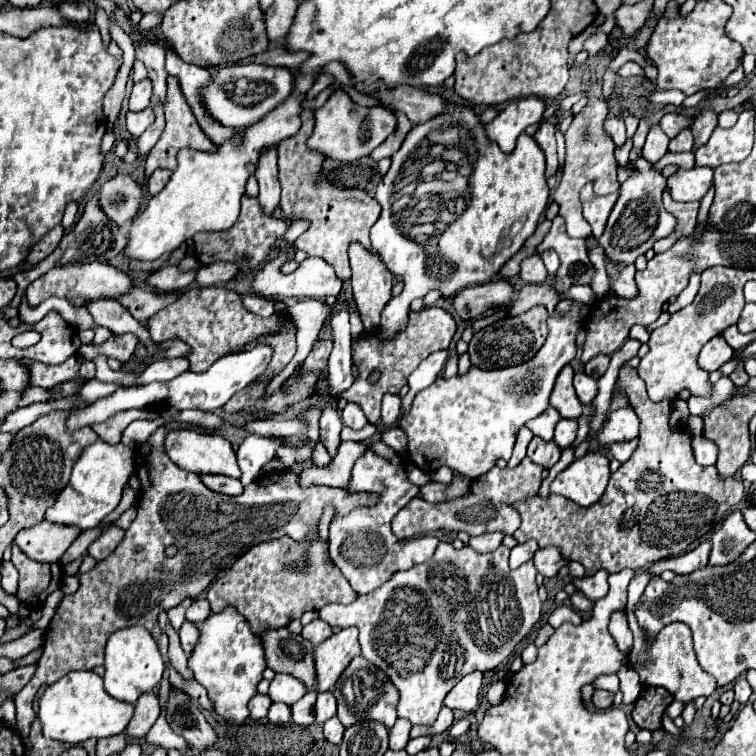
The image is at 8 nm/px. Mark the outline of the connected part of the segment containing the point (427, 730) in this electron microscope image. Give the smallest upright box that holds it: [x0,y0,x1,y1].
[410,707,454,737]

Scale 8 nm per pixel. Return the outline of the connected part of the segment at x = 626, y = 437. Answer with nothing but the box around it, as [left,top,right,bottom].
[598,407,638,445]

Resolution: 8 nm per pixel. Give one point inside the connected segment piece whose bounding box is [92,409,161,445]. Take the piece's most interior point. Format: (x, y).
(110, 431)

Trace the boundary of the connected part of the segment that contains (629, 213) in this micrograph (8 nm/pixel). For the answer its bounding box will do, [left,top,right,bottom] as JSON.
[598,157,676,267]

